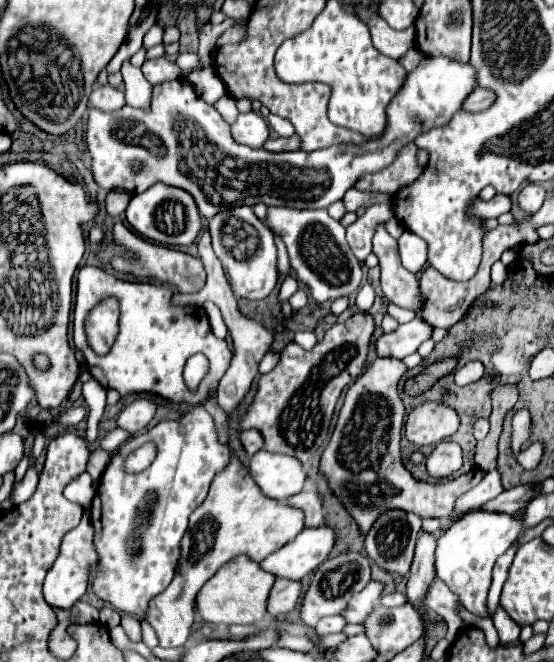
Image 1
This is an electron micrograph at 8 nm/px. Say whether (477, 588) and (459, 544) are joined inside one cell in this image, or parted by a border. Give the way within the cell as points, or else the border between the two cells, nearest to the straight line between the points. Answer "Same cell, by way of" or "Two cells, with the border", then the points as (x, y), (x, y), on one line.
Same cell, by way of (473, 574)

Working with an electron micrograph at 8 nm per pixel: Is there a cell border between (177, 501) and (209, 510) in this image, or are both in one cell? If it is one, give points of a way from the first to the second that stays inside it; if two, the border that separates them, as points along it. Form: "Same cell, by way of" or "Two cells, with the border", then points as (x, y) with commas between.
Two cells, with the border (171, 582), (178, 566), (181, 540), (187, 531), (189, 516), (205, 501), (215, 476), (229, 465), (231, 454)

